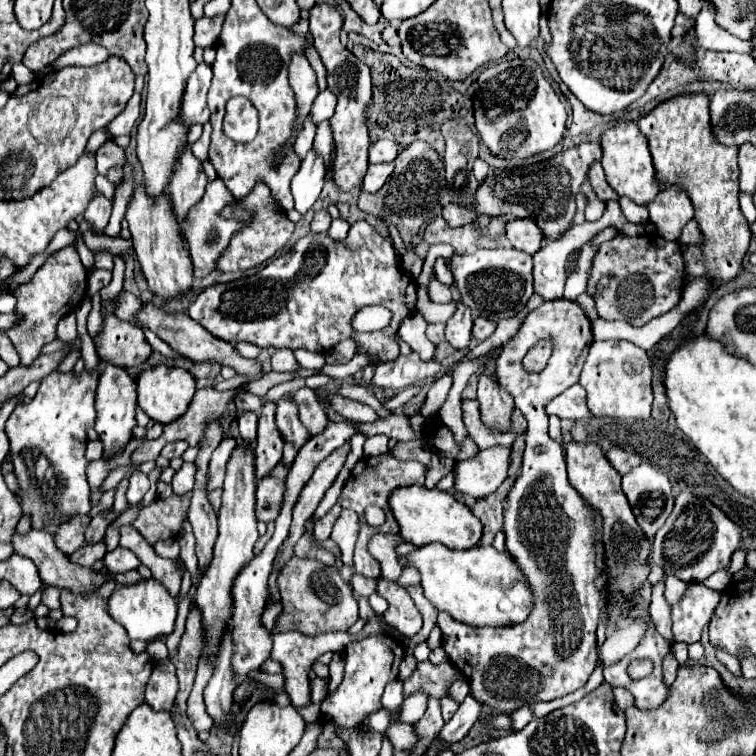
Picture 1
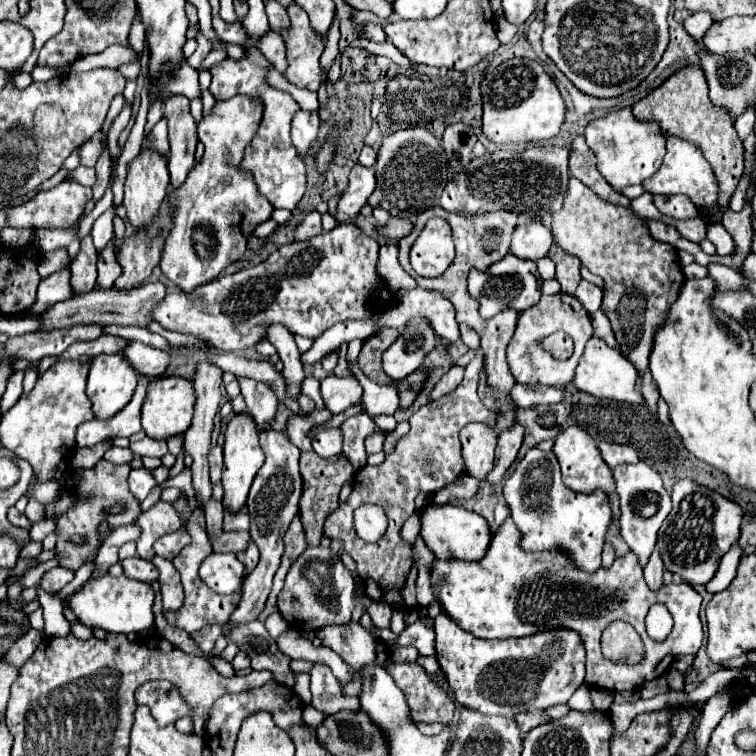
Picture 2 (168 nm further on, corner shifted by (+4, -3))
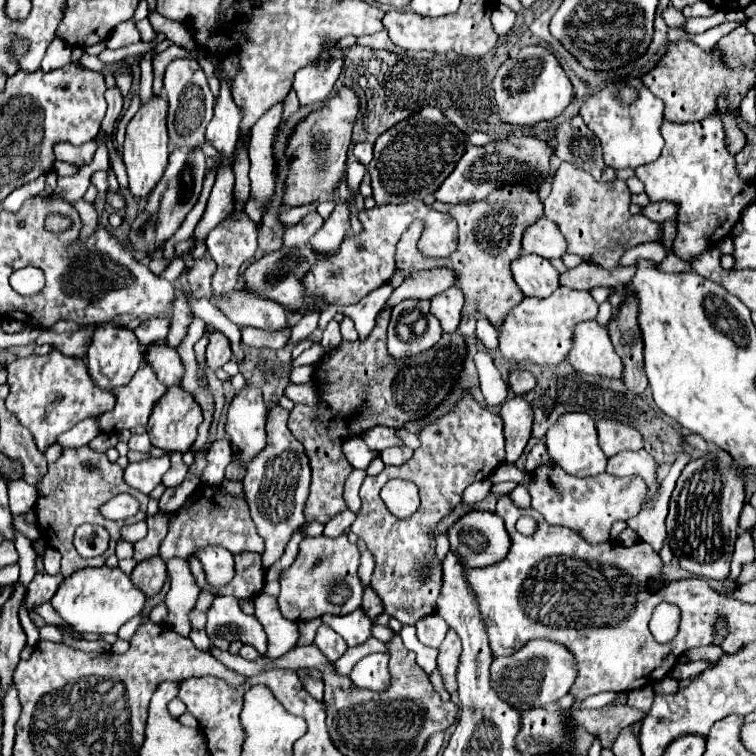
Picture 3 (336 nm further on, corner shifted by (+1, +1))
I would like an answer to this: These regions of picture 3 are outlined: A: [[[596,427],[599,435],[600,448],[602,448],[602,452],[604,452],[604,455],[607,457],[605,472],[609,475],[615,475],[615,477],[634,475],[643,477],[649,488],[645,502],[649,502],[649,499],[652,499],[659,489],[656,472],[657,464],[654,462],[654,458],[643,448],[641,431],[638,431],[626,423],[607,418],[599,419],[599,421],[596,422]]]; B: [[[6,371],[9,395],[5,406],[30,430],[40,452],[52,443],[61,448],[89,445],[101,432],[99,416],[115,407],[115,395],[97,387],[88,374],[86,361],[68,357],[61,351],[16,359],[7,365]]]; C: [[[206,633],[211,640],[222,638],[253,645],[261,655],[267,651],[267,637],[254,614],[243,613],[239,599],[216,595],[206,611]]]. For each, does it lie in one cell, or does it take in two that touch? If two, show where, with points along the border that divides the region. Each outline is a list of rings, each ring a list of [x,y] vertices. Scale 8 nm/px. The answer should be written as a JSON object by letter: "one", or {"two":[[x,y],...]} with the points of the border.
{"A":{"two":[[643,448],[638,450],[620,450],[607,458]]},"B":{"two":[[98,416],[90,415],[78,421],[68,430],[59,434],[55,438],[55,442]]},"C":"one"}

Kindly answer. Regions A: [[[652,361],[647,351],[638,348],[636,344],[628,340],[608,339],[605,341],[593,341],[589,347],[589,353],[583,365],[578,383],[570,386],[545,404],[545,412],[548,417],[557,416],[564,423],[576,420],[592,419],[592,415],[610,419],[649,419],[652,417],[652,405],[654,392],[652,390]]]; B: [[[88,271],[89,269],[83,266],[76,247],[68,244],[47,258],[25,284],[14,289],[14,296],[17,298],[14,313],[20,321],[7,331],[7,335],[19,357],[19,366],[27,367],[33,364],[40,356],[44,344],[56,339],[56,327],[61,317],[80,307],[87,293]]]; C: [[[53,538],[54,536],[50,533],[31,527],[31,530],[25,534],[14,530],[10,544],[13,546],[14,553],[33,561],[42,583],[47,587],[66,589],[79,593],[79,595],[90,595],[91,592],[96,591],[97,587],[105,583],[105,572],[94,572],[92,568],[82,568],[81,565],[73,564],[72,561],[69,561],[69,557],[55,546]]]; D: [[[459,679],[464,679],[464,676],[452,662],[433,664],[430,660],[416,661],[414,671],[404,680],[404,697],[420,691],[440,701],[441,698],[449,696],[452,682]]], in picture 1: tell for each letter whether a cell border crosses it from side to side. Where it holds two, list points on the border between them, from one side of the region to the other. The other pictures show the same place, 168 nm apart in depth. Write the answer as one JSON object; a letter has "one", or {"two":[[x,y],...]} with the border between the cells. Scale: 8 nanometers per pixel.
{"A":{"two":[[577,383],[585,392],[585,404],[592,414]]},"B":"one","C":"one","D":"one"}

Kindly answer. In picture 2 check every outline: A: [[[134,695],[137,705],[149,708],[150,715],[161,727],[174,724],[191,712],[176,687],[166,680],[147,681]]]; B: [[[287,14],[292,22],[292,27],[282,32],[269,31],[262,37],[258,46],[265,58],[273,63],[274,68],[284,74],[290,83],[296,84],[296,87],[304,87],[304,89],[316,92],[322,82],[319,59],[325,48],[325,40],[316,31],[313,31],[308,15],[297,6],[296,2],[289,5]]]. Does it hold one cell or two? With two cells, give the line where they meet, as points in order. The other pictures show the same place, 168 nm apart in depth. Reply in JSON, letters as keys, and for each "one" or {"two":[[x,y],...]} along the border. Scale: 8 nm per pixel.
{"A":"one","B":{"two":[[280,32],[279,34],[286,46],[288,60],[288,66],[284,73]]}}

